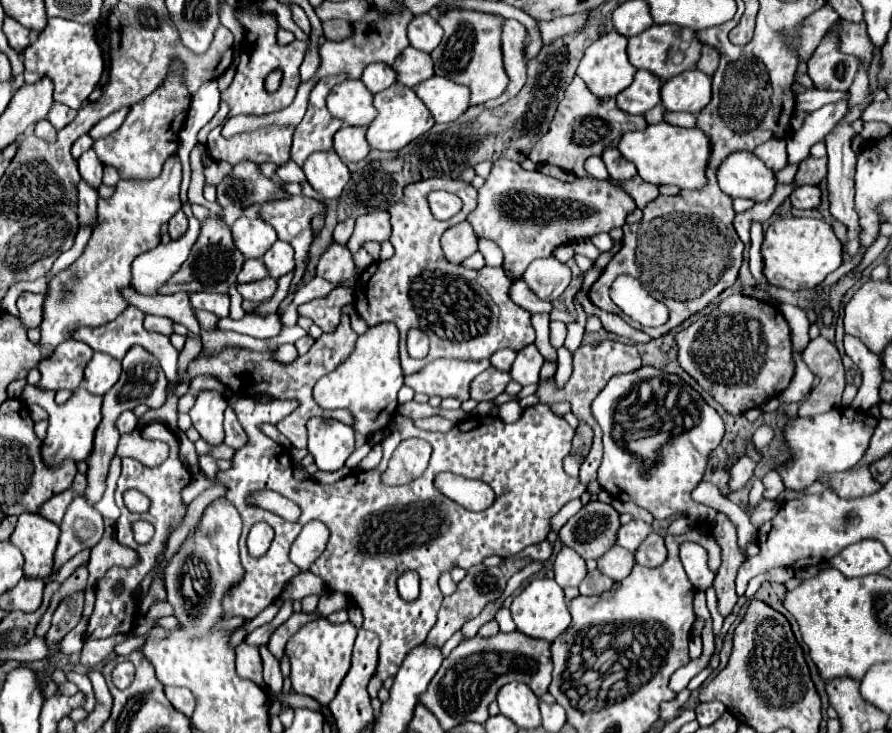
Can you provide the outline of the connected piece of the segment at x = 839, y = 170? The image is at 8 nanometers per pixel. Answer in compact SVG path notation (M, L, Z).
M858 106L854 108L850 114L844 116L842 124L836 124L836 128L824 138L824 144L828 148L828 198L830 198L830 212L836 220L840 220L846 228L848 228L848 252L850 256L856 254L856 250L860 248L860 242L858 242L858 214L854 212L854 168L856 168L856 154L852 152L850 148L850 138L854 136L854 130L850 128L850 122L860 118L862 116L862 110L864 106Z

